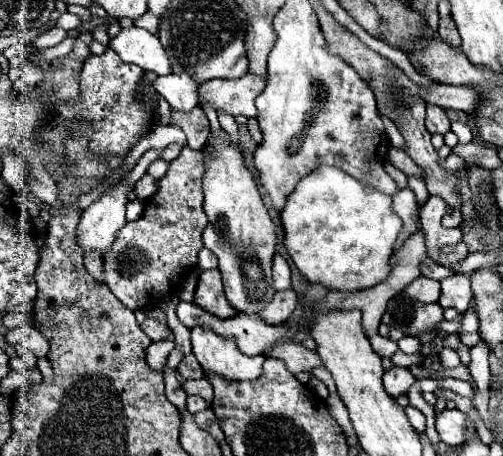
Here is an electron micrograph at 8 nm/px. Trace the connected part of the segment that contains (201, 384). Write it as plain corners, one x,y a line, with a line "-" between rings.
201,379
201,381
185,381
183,383
183,389
187,393
193,393
193,395
203,397
207,401
207,405
213,403
213,387
211,387
211,383
207,379

